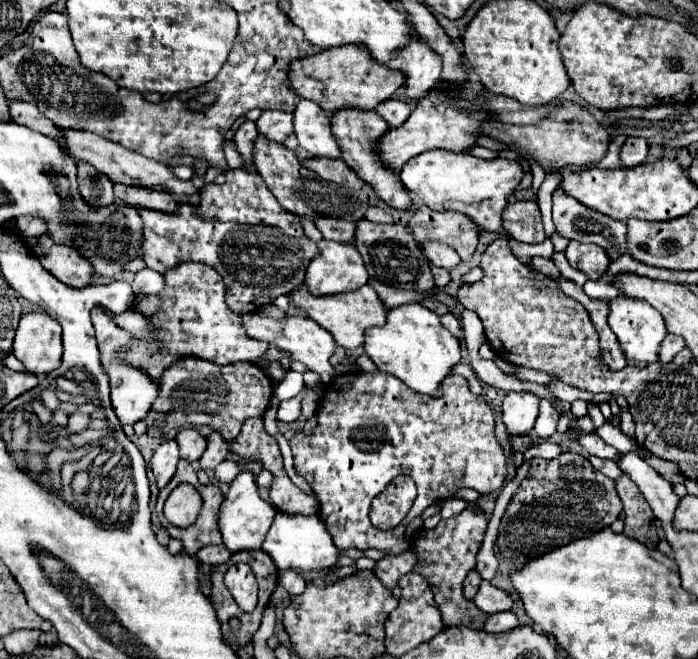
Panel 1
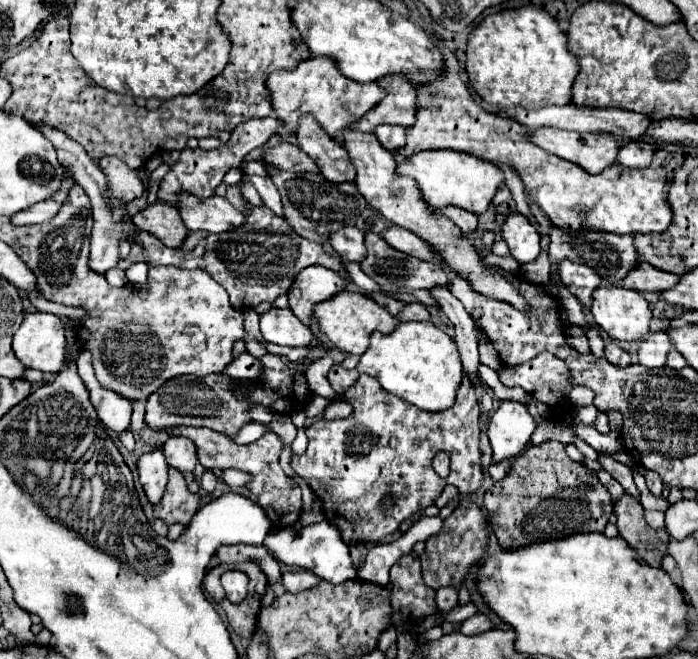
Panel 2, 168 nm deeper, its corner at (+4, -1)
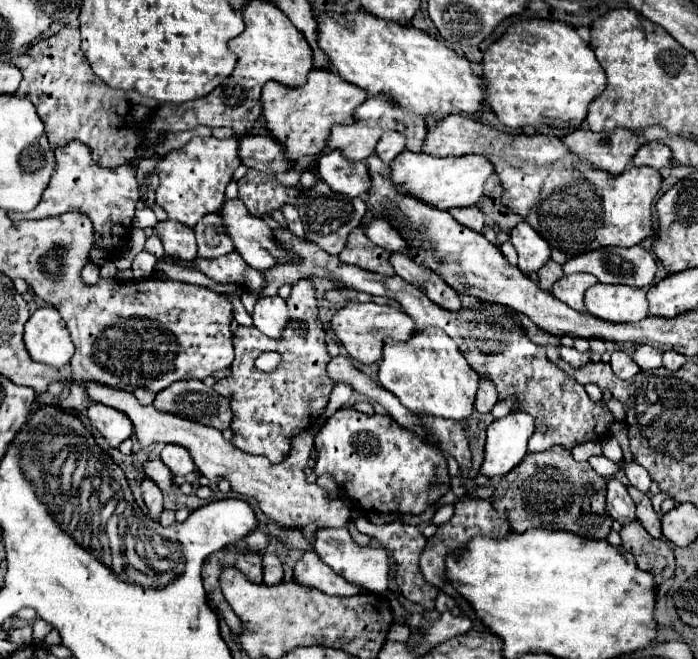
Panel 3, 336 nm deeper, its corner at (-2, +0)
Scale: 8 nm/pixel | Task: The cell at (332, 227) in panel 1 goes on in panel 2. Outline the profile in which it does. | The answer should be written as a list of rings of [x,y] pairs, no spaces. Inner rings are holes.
[[[344,226],[336,234],[332,234],[330,244],[336,248],[336,252],[350,262],[360,264],[362,258],[366,258],[366,246],[364,246],[364,232],[356,226]]]

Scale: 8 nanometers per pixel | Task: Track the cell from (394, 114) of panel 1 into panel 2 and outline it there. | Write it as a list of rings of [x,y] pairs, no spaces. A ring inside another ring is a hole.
[[[382,124],[382,126],[376,128],[374,134],[378,136],[378,142],[390,152],[396,152],[406,144],[406,130],[402,126],[386,126],[386,124]]]

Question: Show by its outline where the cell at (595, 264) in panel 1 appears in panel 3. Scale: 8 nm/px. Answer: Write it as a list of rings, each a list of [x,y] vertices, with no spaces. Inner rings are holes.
[[[574,273],[574,275],[564,275],[562,279],[558,279],[552,285],[552,293],[556,299],[564,301],[566,305],[570,305],[572,309],[586,313],[586,305],[584,305],[584,293],[596,285],[596,277],[592,277],[590,273]]]

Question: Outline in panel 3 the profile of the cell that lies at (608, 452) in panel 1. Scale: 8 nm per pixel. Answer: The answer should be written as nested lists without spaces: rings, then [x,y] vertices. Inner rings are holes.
[[[632,485],[628,487],[628,493],[630,493],[630,497],[632,497],[632,499],[634,499],[634,503],[636,503],[636,515],[638,515],[640,523],[646,527],[646,531],[648,531],[652,537],[660,539],[660,537],[662,537],[660,517],[654,513],[654,507],[652,507],[650,497],[648,497],[646,493],[638,491],[638,489],[636,489],[636,487],[632,487]]]

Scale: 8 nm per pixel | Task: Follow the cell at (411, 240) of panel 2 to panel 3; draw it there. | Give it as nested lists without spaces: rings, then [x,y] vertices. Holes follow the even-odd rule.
[[[374,219],[372,223],[366,225],[364,231],[366,231],[368,239],[374,245],[378,245],[378,247],[390,251],[390,253],[392,251],[400,251],[400,253],[406,253],[408,255],[408,243],[402,239],[402,235],[392,225],[388,225],[388,221]]]

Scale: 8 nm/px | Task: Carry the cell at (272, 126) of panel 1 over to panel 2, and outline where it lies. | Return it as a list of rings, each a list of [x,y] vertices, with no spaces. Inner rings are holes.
[[[270,116],[270,118],[248,120],[248,122],[240,124],[240,126],[232,132],[230,140],[228,140],[226,144],[222,144],[220,148],[216,148],[216,150],[202,150],[202,148],[194,148],[194,150],[192,150],[192,148],[184,148],[184,150],[180,152],[180,160],[178,160],[174,166],[170,166],[170,172],[168,172],[168,174],[162,178],[162,182],[160,182],[158,202],[162,202],[162,204],[172,204],[172,206],[178,208],[178,196],[180,196],[182,192],[184,192],[184,194],[194,194],[194,196],[200,198],[200,200],[214,196],[214,192],[216,192],[216,188],[220,186],[224,174],[226,174],[230,168],[238,168],[240,162],[242,162],[242,158],[244,158],[248,152],[252,152],[254,148],[266,144],[268,138],[276,132],[278,124],[280,124],[280,122],[278,122],[276,118],[272,118],[272,116]]]

